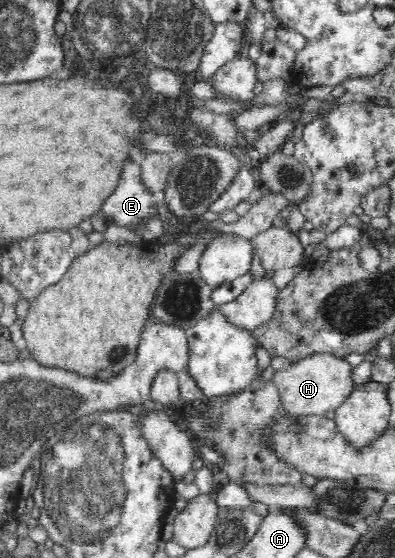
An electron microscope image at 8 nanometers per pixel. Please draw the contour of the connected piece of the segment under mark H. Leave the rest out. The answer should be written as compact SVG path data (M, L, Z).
M317 352L295 363L285 364L274 373L272 382L279 390L281 404L289 415L323 416L327 411L335 411L353 393L353 386L357 383L353 381L352 375L353 367L344 358L335 357L330 353Z

